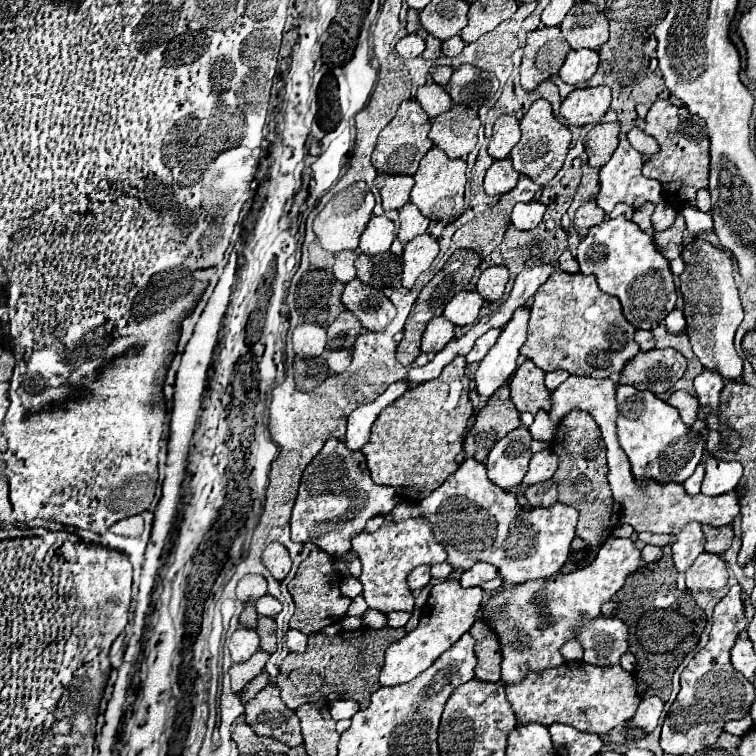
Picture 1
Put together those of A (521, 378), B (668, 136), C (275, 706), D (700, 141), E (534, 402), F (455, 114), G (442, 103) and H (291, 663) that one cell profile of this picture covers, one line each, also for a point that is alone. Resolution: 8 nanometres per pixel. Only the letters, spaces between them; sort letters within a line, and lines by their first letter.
A E
B D
C
F
G
H

